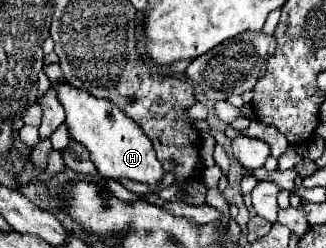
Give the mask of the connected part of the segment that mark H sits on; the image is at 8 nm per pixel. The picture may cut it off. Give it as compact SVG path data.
M57 83L53 85L57 89L57 97L61 105L65 107L69 135L75 137L79 143L83 143L89 153L91 161L95 163L97 171L107 179L131 179L149 185L151 189L161 187L161 179L165 175L163 165L155 157L155 149L149 141L149 137L131 121L127 115L121 113L121 109L107 101L91 97L91 93L81 91L69 83Z

